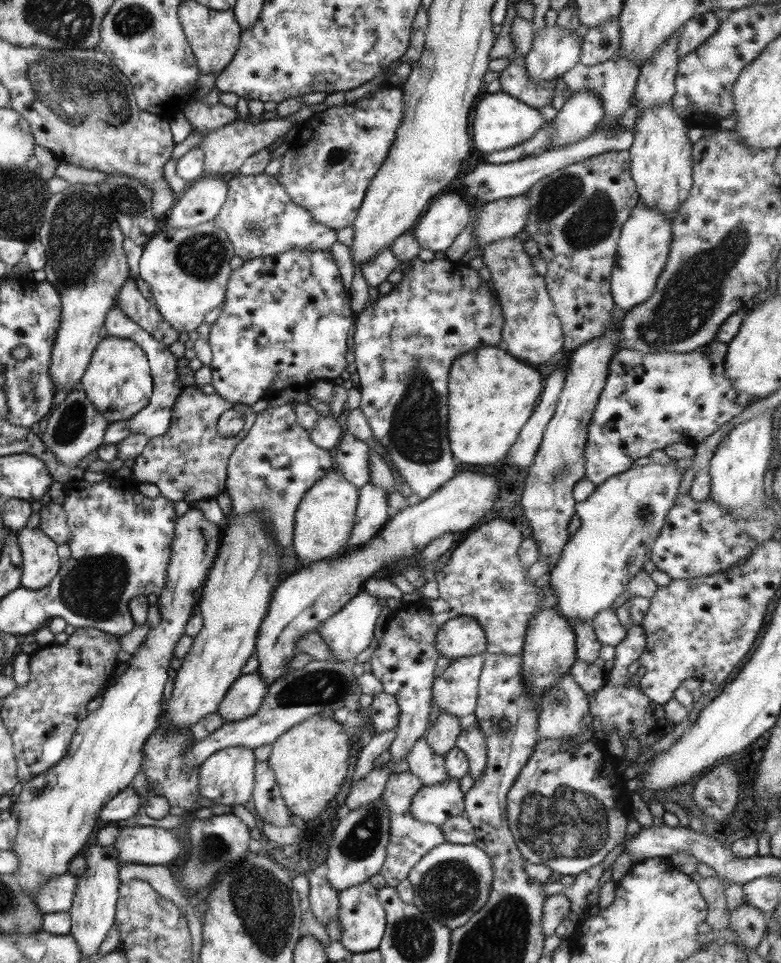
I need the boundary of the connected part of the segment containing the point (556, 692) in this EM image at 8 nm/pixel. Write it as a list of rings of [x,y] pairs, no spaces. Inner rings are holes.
[[[569,672],[565,673],[563,677],[557,678],[553,685],[545,688],[543,695],[539,695],[536,742],[581,735],[589,726],[588,713],[587,695],[583,693]]]

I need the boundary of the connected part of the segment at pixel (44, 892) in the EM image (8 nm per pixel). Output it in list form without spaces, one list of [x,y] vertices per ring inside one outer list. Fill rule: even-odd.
[[[63,873],[45,881],[33,895],[33,902],[42,914],[65,912],[71,907],[75,893],[76,878]]]

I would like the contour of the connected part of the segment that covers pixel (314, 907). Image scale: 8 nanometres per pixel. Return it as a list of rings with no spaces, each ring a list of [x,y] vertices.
[[[313,869],[303,872],[308,880],[309,910],[315,920],[325,926],[339,910],[338,892],[331,888],[325,877],[317,876]]]

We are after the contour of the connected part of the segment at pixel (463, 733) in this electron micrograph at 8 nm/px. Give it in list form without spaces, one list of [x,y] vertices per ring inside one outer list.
[[[469,725],[460,730],[455,747],[461,749],[468,758],[468,772],[473,781],[483,773],[487,763],[486,741],[478,725]]]

